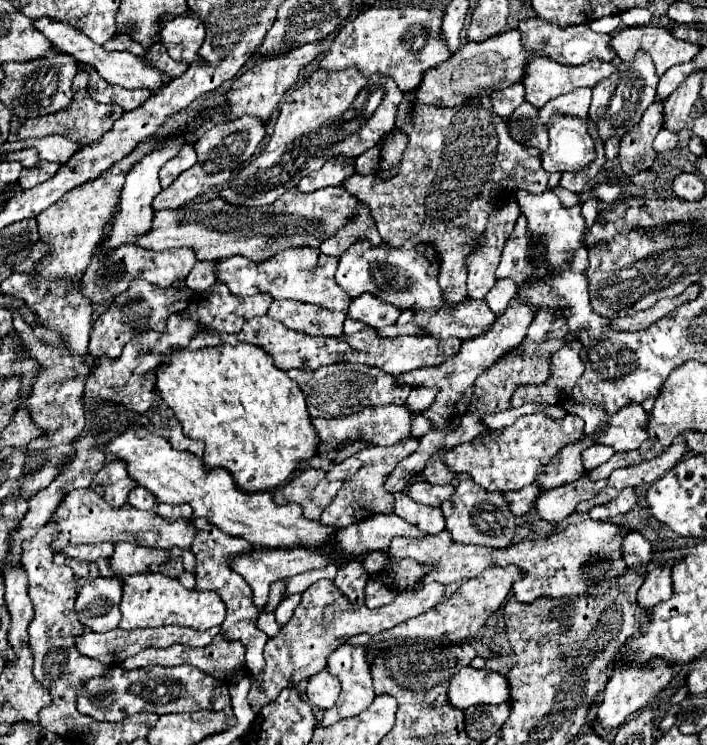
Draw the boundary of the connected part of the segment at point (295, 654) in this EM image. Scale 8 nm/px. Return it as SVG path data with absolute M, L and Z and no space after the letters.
M319 580L303 592L299 606L295 608L291 620L281 628L275 638L269 638L265 644L265 668L259 678L249 674L251 690L247 700L251 700L251 708L255 714L269 702L273 702L283 688L297 686L301 680L309 680L313 674L321 672L327 666L327 658L333 650L337 650L349 636L355 634L379 634L385 628L393 628L413 616L419 616L431 610L441 602L445 594L445 586L439 582L431 582L417 592L399 592L397 598L381 608L369 610L367 606L353 606L349 600L335 588L331 580Z

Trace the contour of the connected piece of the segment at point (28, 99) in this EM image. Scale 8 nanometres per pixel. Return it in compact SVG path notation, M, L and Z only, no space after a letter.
M51 52L51 56L43 56L31 62L7 62L3 64L3 70L5 70L5 78L1 86L1 100L5 100L3 94L9 96L11 110L15 116L37 118L37 116L59 112L69 106L71 82L77 72L75 58L61 52L55 52L55 54Z

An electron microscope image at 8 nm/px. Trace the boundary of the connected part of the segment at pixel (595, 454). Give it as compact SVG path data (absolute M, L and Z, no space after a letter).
M595 443L583 452L583 466L585 470L593 470L607 462L615 454L615 448Z

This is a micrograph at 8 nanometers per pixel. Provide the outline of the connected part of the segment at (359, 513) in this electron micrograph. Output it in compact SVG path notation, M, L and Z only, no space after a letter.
M411 438L411 440L401 440L401 444L395 444L395 446L365 448L361 452L353 454L351 458L347 458L345 462L333 466L327 472L327 476L331 480L343 480L343 486L339 488L333 502L323 510L321 524L331 524L335 528L345 528L345 526L349 526L353 522L359 522L365 516L371 516L371 514L377 514L377 512L391 514L393 512L393 494L383 490L383 482L385 482L387 474L391 474L393 468L399 464L399 460L413 454L415 450L417 450L417 440Z

